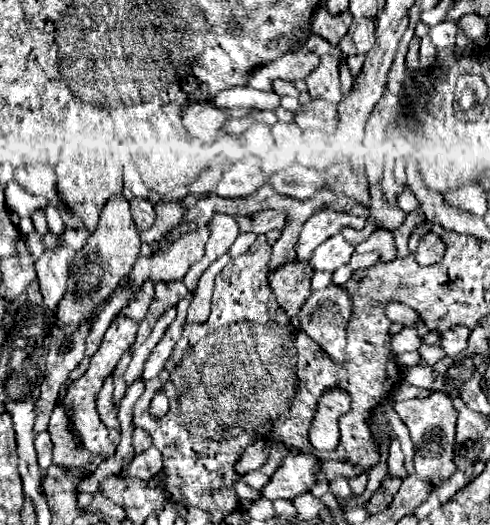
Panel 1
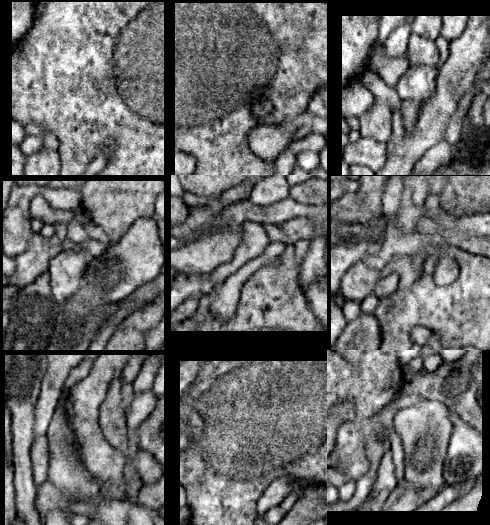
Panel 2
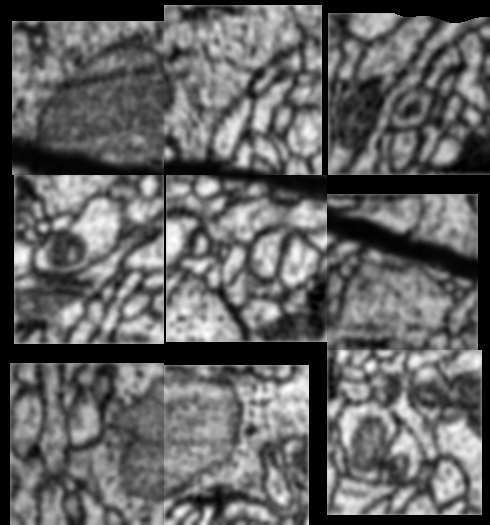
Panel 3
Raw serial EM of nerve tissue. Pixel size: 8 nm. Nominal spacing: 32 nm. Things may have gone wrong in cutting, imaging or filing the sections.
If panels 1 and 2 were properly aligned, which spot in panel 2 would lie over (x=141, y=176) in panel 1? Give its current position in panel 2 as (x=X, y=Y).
(x=179, y=179)

